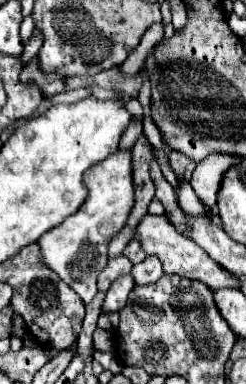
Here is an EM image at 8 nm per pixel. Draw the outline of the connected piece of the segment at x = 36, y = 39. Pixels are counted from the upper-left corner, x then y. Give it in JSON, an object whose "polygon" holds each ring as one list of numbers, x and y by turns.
{"polygon":[[34,29,30,40,26,43,24,47,24,51,20,58,22,59,22,63,24,66,28,64,38,53,40,47,43,43,43,35,42,33]]}

